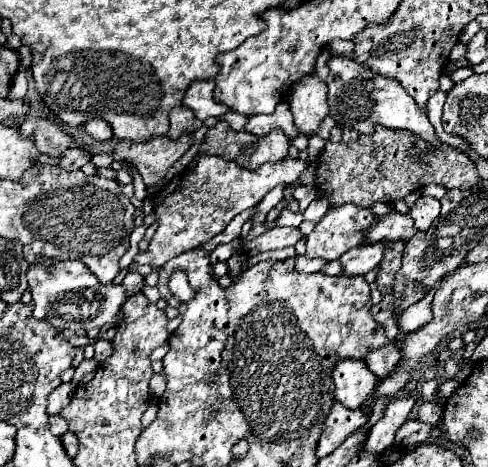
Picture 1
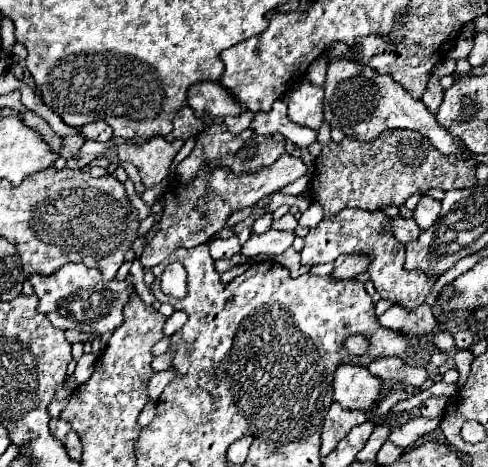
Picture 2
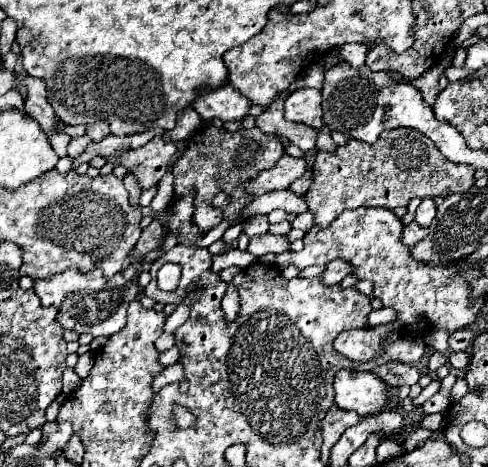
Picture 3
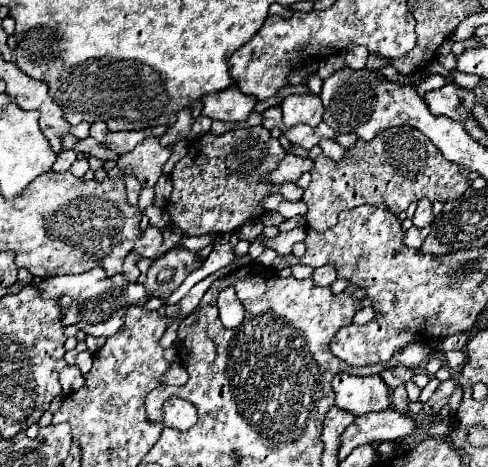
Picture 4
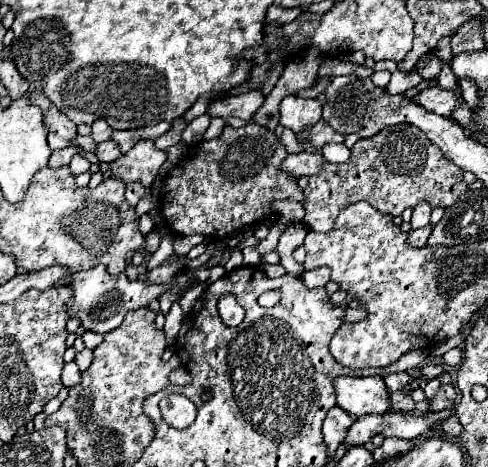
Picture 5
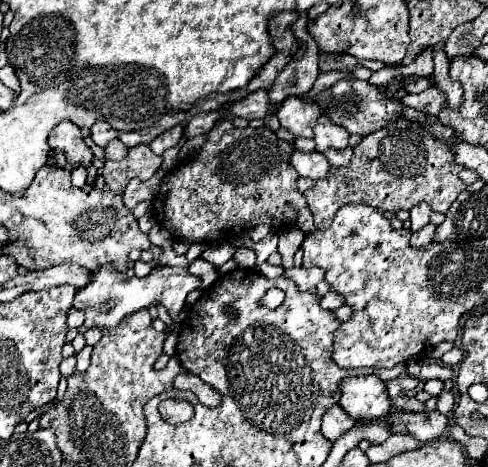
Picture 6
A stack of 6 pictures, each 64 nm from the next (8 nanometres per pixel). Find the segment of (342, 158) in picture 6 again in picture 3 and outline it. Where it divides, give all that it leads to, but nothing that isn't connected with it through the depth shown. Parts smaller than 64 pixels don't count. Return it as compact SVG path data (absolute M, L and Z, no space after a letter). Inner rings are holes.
M322 128L320 132L318 132L318 142L316 142L316 148L318 150L332 150L332 148L336 148L336 144L332 142L332 138L330 138L330 130L328 128Z

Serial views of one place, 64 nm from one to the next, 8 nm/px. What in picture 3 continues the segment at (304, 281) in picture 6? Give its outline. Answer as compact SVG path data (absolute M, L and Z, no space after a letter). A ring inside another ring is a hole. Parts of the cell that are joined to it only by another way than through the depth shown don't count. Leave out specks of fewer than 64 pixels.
M332 260L326 266L326 272L322 274L324 284L338 284L342 282L342 278L346 278L348 274L352 274L352 264L346 264L346 260Z

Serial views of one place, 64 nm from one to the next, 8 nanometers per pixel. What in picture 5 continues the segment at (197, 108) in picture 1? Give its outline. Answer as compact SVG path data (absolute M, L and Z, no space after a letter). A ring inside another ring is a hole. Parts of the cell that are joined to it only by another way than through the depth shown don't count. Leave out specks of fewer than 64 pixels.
M246 92L240 96L220 96L208 104L208 114L210 116L220 116L220 118L242 118L246 122L252 120L256 110L264 104L262 92Z

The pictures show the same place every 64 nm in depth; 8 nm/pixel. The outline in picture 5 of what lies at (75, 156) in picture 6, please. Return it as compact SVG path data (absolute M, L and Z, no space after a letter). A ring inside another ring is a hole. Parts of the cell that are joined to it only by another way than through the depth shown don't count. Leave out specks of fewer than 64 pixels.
M32 92L30 104L40 106L44 114L44 126L48 130L48 144L54 150L64 146L72 146L72 138L76 138L76 124L72 124L48 98L44 92Z

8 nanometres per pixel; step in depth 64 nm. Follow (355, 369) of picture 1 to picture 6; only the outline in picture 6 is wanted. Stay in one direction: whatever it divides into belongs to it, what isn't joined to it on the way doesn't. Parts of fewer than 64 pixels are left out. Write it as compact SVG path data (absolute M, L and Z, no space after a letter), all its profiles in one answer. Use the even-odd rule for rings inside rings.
M356 376L340 382L340 402L354 420L374 420L386 416L392 400L386 384L378 376Z

